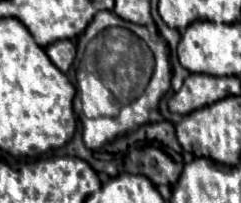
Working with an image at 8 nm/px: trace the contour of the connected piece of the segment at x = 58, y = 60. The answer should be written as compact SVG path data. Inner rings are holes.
M63 39L63 41L51 43L49 47L45 47L45 53L47 53L47 57L53 61L53 65L57 69L67 73L73 59L75 59L75 45L69 39Z

